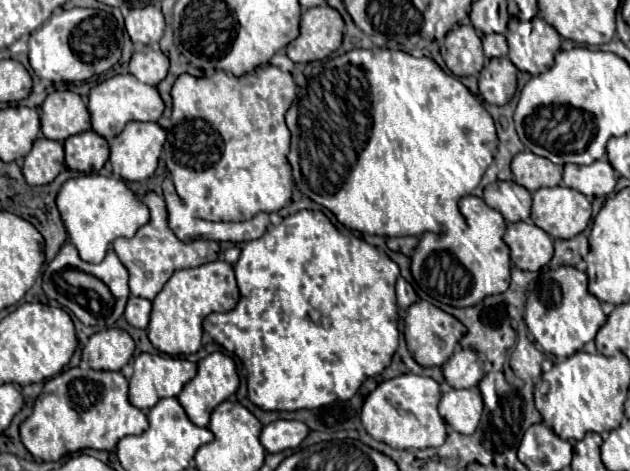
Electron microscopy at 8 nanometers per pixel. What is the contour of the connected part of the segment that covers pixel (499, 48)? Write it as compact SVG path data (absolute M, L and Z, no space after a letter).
M502 34L482 36L482 42L484 42L484 56L486 56L488 60L508 54L508 44L506 44L506 38L504 38Z

